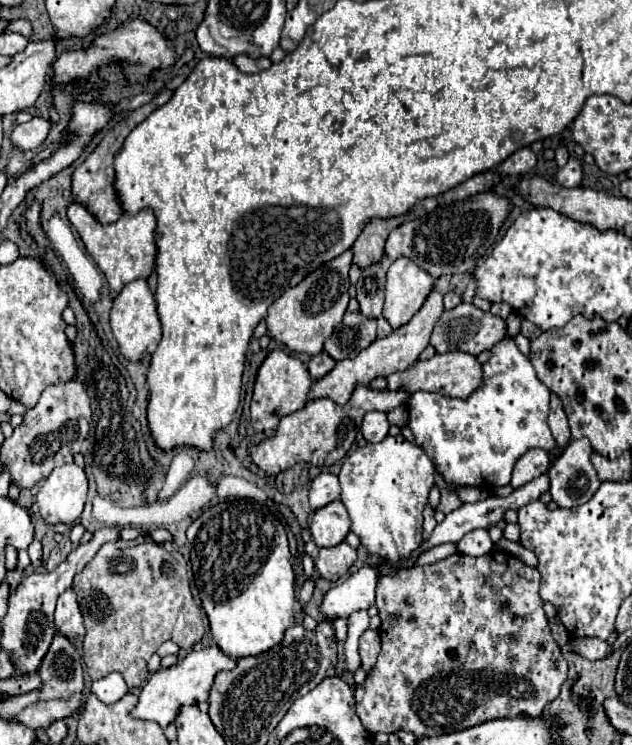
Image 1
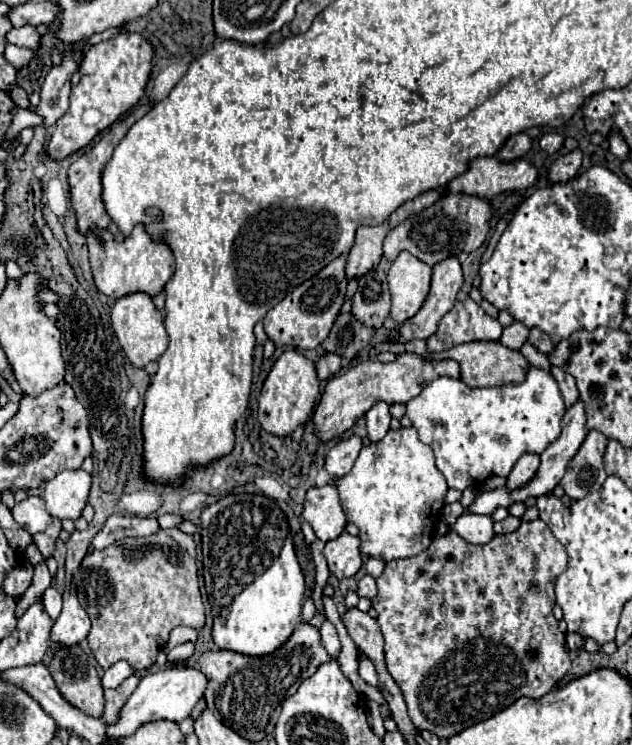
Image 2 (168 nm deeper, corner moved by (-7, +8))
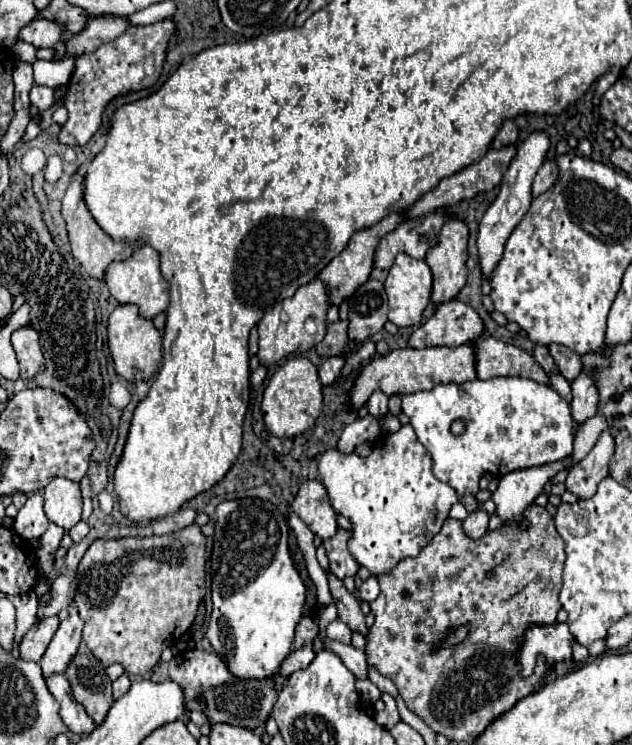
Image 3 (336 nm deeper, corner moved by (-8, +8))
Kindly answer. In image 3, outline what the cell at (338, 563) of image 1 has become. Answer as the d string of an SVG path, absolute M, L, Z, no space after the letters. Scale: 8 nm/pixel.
M338 529L334 537L324 541L324 549L326 549L326 555L330 559L330 569L338 579L344 579L348 575L356 575L360 569L360 565L356 563L356 559L348 551L350 537L352 537L350 531Z

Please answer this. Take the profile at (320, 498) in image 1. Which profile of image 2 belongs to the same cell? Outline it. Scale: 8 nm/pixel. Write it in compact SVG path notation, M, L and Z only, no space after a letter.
M351 435L351 437L339 441L327 453L327 459L325 459L325 469L329 471L329 475L335 477L335 475L345 475L347 471L351 471L355 459L359 455L359 449L361 449L361 437L357 437L357 435Z

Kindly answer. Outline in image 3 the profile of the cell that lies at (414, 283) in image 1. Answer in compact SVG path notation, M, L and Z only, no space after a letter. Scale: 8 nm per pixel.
M400 253L388 271L384 287L386 287L386 295L388 295L388 303L390 303L388 319L392 323L396 323L398 327L418 325L422 311L430 303L430 293L432 293L432 273L430 273L430 267L426 265L426 261Z

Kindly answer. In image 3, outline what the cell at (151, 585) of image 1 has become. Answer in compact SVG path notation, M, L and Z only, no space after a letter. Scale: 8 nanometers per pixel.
M188 525L176 533L160 537L124 537L118 541L96 539L82 557L76 573L76 595L80 617L84 619L82 639L104 667L120 663L130 675L144 675L158 663L162 649L176 643L194 623L198 605L206 593L204 581L206 537L198 525Z

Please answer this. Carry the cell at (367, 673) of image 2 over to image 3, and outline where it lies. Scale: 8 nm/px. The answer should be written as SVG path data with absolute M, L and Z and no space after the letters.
M382 693L382 701L384 701L386 707L384 707L384 711L380 711L376 715L376 723L380 723L386 729L392 729L400 721L400 715L398 715L398 709L396 709L396 701L388 693Z

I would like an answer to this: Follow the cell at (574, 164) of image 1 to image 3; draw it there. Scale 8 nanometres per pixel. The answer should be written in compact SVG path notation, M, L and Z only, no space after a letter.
M544 161L544 163L540 165L536 177L534 177L532 195L538 197L538 195L542 195L544 191L548 191L548 189L554 185L556 175L558 175L558 167L556 167L556 163L554 163L554 161Z

